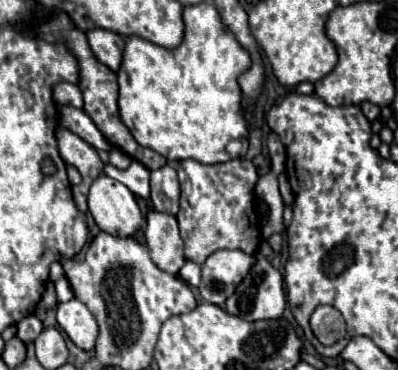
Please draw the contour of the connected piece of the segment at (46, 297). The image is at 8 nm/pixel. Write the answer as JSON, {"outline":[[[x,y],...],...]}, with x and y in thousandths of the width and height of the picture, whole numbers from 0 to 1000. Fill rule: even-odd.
{"outline":[[[123,759],[123,765],[118,765],[118,781],[113,781],[113,792],[108,792],[103,814],[98,814],[98,835],[113,835],[113,841],[123,841],[123,835],[128,835],[128,830],[138,830],[138,824],[143,824],[138,776],[133,776],[133,759]]]}

